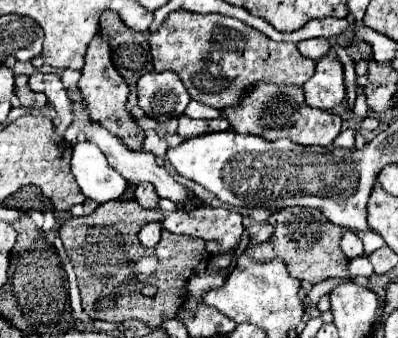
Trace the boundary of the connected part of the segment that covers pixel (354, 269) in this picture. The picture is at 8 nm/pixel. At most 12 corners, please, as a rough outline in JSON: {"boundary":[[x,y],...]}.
{"boundary":[[366,257],[350,261],[350,275],[372,277],[374,269]]}

